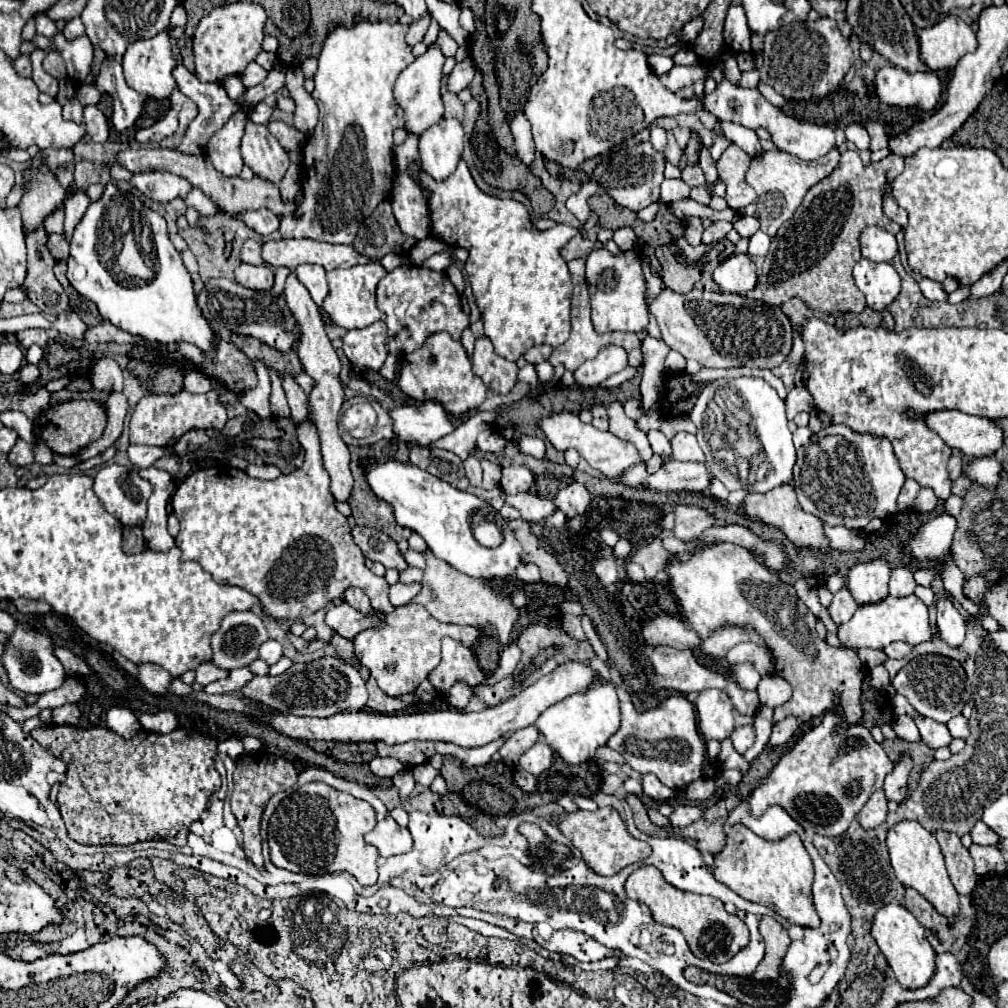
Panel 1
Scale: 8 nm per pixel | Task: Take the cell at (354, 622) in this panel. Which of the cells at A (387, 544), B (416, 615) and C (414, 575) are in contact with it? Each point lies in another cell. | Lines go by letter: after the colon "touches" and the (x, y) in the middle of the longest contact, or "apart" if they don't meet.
A: apart
B: touches (371, 625)
C: apart

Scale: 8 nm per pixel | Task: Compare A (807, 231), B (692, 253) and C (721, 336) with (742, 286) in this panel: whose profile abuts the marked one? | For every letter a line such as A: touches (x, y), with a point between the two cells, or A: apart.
A: touches (752, 288)
B: apart
C: touches (732, 292)

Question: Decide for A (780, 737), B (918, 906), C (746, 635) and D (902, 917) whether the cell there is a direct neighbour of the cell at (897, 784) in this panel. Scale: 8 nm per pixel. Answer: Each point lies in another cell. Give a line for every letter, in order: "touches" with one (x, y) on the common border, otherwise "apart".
A: apart
B: apart
C: apart
D: apart

